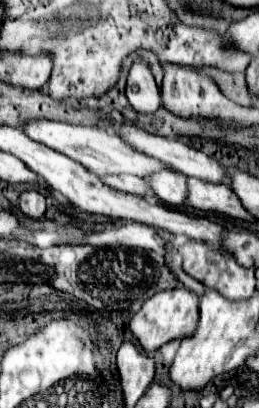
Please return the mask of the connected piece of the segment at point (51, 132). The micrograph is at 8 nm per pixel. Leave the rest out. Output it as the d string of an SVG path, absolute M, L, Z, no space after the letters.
M31 119L29 123L23 125L23 131L35 139L41 141L43 145L79 161L83 167L93 171L95 175L119 175L119 173L129 173L129 175L139 175L139 177L149 177L157 171L171 169L169 165L133 149L127 145L123 139L117 139L117 135L109 135L109 131L103 131L99 127L85 127L85 125L71 125L71 123L59 123L59 121L47 121L47 119Z

